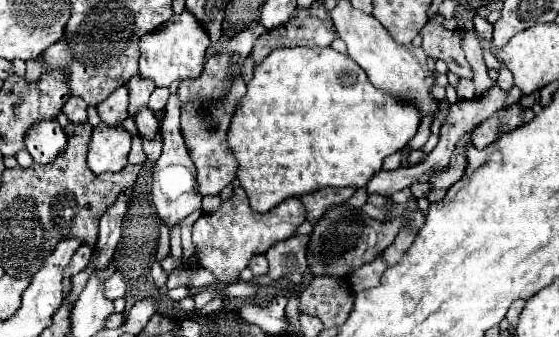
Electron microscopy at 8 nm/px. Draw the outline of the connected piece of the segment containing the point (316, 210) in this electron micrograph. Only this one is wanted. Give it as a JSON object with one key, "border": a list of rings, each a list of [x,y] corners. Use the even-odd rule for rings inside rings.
{"border":[[[348,186],[344,190],[316,190],[312,194],[300,196],[300,200],[308,210],[308,220],[314,224],[328,208],[344,204],[352,194],[354,194],[354,188]]]}

